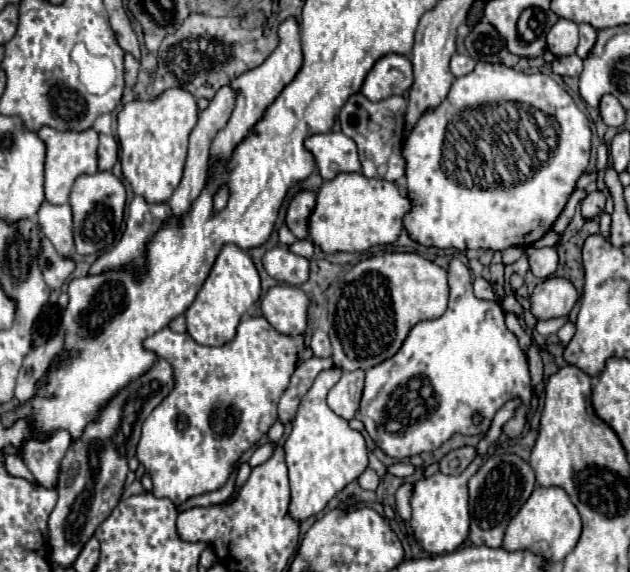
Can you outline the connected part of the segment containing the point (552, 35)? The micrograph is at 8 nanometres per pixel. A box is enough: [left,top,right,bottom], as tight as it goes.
[548,20,578,56]

